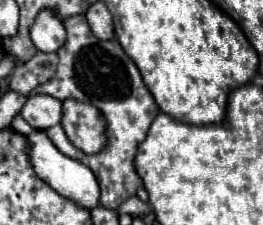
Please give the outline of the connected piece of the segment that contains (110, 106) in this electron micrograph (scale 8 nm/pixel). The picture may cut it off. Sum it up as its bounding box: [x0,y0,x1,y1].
[34,16,160,208]

